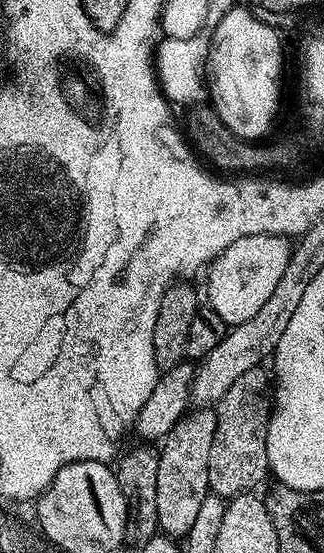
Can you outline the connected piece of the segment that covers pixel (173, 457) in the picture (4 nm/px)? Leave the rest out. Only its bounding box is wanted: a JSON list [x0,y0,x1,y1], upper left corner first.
[155,405,216,537]

